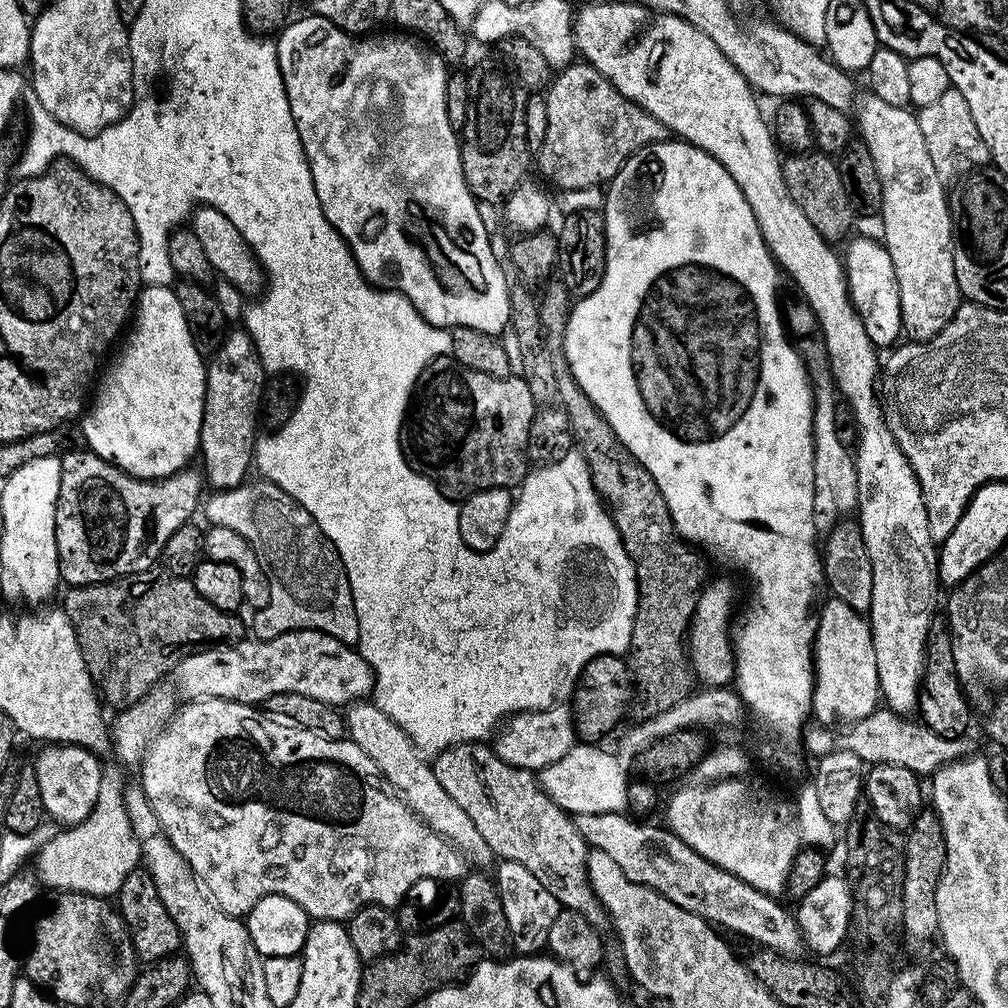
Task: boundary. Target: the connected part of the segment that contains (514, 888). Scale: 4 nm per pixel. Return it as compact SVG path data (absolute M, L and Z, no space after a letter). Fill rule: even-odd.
M500 860L495 865L494 879L496 889L502 898L502 910L506 914L506 926L510 926L512 935L512 947L521 956L534 956L543 953L548 946L550 938L550 926L554 926L554 918L558 918L561 904L522 866L522 862L513 860ZM497 867L497 868L496 868Z

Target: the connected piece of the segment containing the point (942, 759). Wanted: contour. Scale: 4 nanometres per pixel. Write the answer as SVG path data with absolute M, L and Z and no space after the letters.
M887 706L877 707L866 718L847 725L848 733L844 736L843 751L858 754L858 758L868 766L893 764L917 774L935 772L949 759L948 744L944 741L947 739L923 723L910 724L906 720L909 719L903 718L901 713L894 712Z

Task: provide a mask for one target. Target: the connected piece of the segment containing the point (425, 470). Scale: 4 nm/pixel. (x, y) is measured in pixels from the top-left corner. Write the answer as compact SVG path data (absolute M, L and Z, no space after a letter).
M437 358L425 368L424 373L412 387L412 397L408 399L408 410L404 413L404 424L400 428L400 448L404 452L404 461L410 467L420 472L429 482L440 491L447 500L462 502L475 492L491 488L515 489L524 483L524 477L530 471L530 461L527 456L527 439L530 438L530 426L538 415L538 405L534 394L530 394L530 386L526 386L523 376L511 374L508 377L491 377L490 374L479 373L478 370L464 368L451 358Z

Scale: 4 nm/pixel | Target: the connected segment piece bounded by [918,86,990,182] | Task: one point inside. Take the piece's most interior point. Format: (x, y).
(955, 146)

